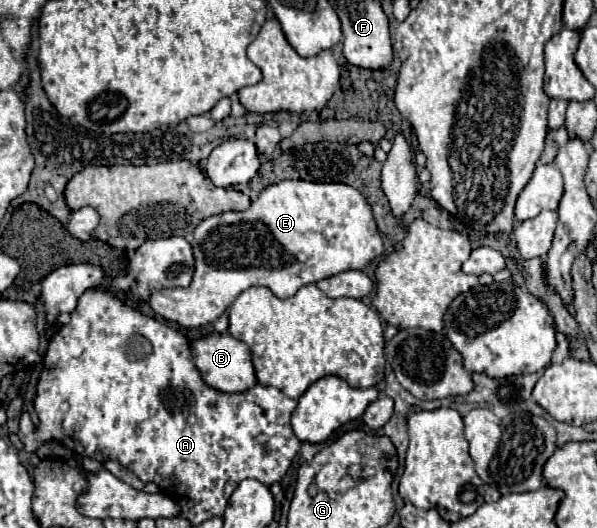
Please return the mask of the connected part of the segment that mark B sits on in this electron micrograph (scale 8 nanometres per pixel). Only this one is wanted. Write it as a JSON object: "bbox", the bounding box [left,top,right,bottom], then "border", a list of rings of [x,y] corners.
{"bbox":[191,332,257,392],"border":[[[219,332],[205,334],[191,342],[191,352],[203,382],[215,390],[245,392],[257,384],[253,362],[251,362],[251,350],[241,340],[233,338],[231,334],[219,334]]]}

